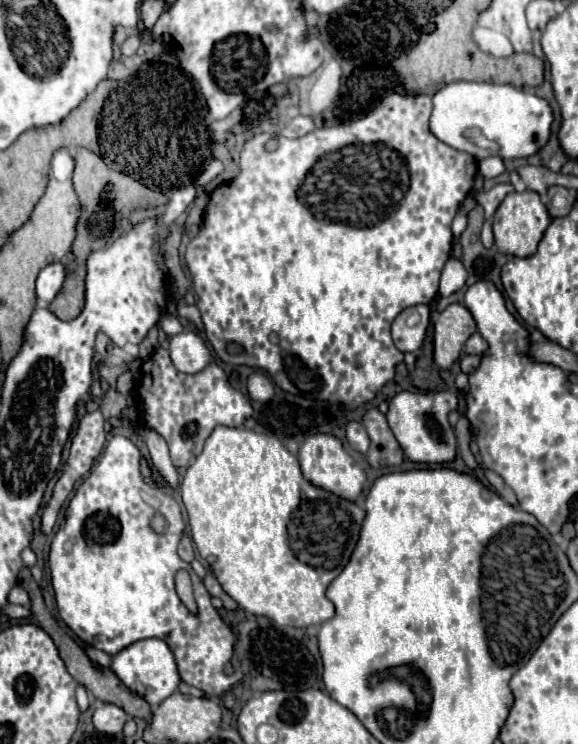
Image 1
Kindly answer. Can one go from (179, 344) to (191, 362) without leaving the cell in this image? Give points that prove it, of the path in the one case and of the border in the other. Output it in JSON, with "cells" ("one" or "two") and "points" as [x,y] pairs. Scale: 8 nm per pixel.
{"cells":"one","points":[[186,339],[199,362]]}

